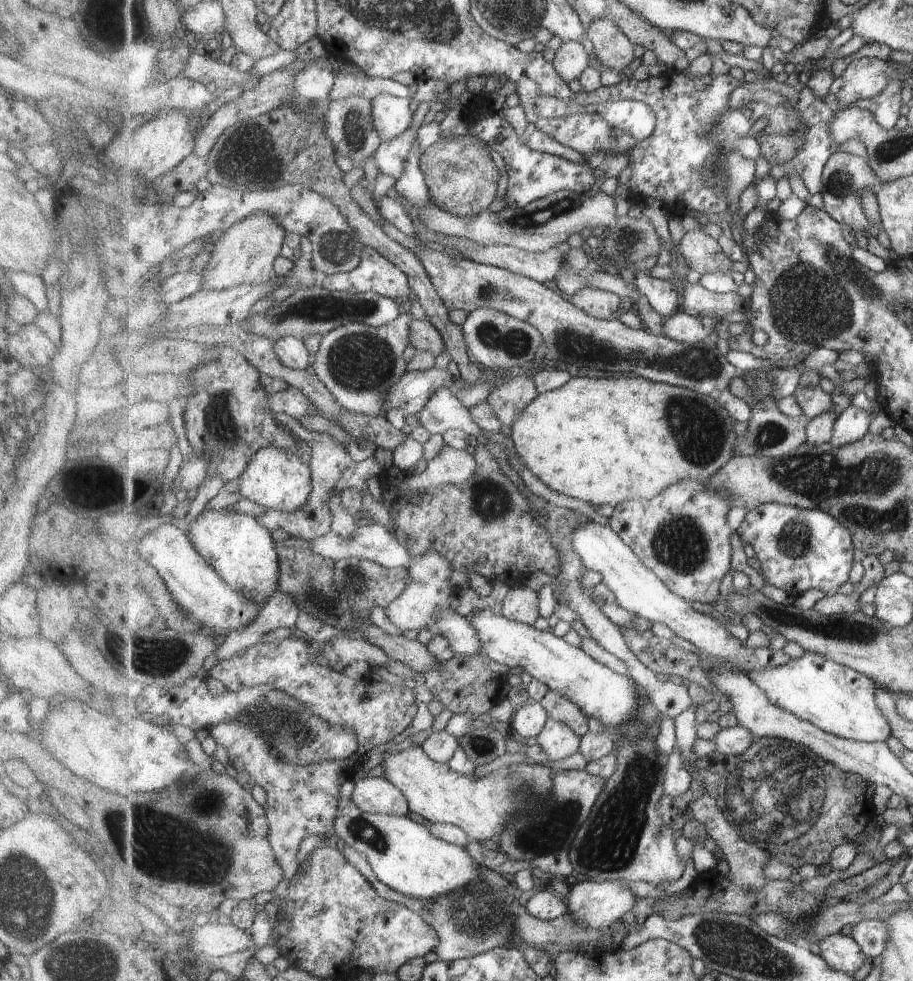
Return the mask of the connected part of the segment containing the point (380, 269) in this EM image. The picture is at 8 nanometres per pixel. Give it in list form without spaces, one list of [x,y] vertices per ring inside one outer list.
[[[364,246],[362,262],[356,270],[349,273],[327,275],[322,278],[320,286],[329,291],[342,291],[352,294],[373,292],[380,296],[391,298],[398,304],[407,301],[410,302],[411,296],[414,293],[410,286],[408,275],[404,271],[401,271],[395,263],[391,263],[385,256],[377,252],[377,250],[367,246]]]

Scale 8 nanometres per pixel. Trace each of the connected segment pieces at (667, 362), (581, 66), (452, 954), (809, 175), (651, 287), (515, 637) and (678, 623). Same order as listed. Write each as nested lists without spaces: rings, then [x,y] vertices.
[[[426,246],[417,249],[416,256],[425,266],[437,293],[451,311],[462,310],[469,314],[482,307],[493,308],[529,322],[541,332],[546,346],[545,358],[554,364],[563,362],[577,367],[581,366],[583,358],[583,368],[589,366],[593,370],[607,370],[615,375],[645,378],[692,389],[698,394],[714,398],[728,389],[731,380],[741,373],[733,364],[729,364],[729,360],[711,342],[683,343],[664,335],[652,334],[646,329],[632,330],[618,319],[611,322],[595,319],[550,284],[500,267],[451,258],[449,254],[435,252]]]
[[[565,41],[556,51],[553,60],[556,72],[566,81],[579,80],[591,65],[585,46],[579,41]]]
[[[339,845],[340,851],[360,872],[372,883],[372,886],[380,892],[383,899],[400,903],[410,910],[416,911],[437,933],[440,944],[436,949],[438,959],[446,962],[461,961],[470,957],[481,955],[482,953],[500,947],[513,947],[518,940],[516,935],[518,930],[513,919],[516,916],[518,907],[512,902],[506,905],[506,899],[511,899],[515,895],[509,894],[507,890],[495,890],[493,886],[488,886],[487,882],[479,879],[475,883],[470,883],[467,887],[456,889],[448,894],[432,897],[431,899],[414,898],[386,886],[378,880],[377,874],[373,871],[367,858],[352,847]]]
[[[778,82],[775,91],[782,92],[790,101],[788,104],[799,106],[805,109],[804,127],[802,135],[798,137],[805,140],[804,148],[792,160],[784,164],[770,166],[769,175],[775,180],[781,178],[791,178],[793,174],[800,175],[804,185],[810,192],[810,195],[822,193],[824,190],[824,171],[827,162],[838,152],[839,144],[832,138],[832,123],[835,118],[847,107],[837,99],[836,94],[829,94],[827,97],[817,97],[813,90],[806,84],[797,83],[794,86]]]
[[[638,265],[634,270],[638,290],[649,300],[656,312],[666,319],[679,312],[681,298],[673,283],[659,278],[651,278],[648,272],[642,270],[642,265]]]
[[[486,608],[471,612],[469,619],[478,633],[486,658],[510,668],[521,668],[532,679],[548,685],[550,690],[569,697],[587,717],[596,718],[603,726],[623,724],[637,713],[641,690],[630,675],[617,674],[615,670],[599,664],[579,647],[567,644],[563,638],[557,638],[550,630],[541,632],[532,625],[513,621],[502,612],[495,614]]]
[[[593,522],[589,527],[580,529],[574,537],[577,553],[591,571],[598,571],[603,576],[604,584],[611,586],[616,592],[618,602],[635,615],[649,620],[651,623],[665,624],[677,636],[697,646],[701,652],[709,656],[729,659],[733,665],[739,665],[744,672],[759,671],[771,666],[784,664],[789,656],[783,650],[770,647],[751,649],[744,642],[729,636],[729,632],[717,624],[711,616],[705,616],[691,608],[691,604],[671,591],[653,570],[646,568],[639,556],[611,528]]]

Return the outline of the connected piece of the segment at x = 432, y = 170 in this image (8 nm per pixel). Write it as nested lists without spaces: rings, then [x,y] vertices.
[[[475,135],[453,139],[440,139],[428,150],[422,151],[420,168],[423,172],[430,198],[440,208],[463,219],[473,219],[489,208],[497,197],[499,168],[491,158],[492,149]]]

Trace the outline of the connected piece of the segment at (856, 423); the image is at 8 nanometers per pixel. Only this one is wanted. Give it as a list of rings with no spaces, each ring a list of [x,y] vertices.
[[[849,405],[836,420],[834,436],[830,444],[835,447],[847,446],[862,440],[869,432],[869,424],[875,414],[867,414],[857,406]]]

